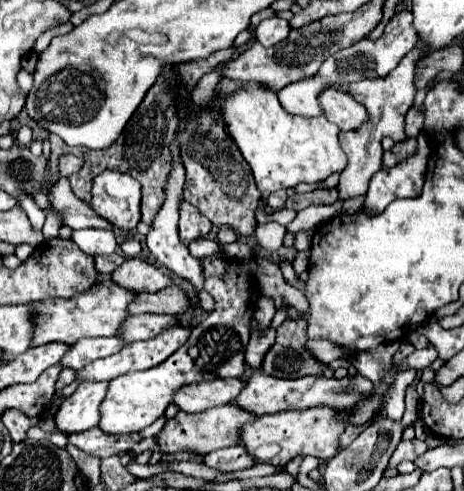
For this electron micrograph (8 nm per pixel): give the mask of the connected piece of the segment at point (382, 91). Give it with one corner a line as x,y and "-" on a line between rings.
413,49
385,77
361,79
361,81
355,81
355,83
349,85
349,95
367,109
367,121
353,131
341,131
339,133
341,149
347,155
347,167
343,169
339,185
337,185
341,199
367,193
369,179
381,169
381,157
383,157
381,139
383,137
391,137
393,141
405,139
403,123
405,123
405,113
409,111
409,107
413,105
413,99
415,99
415,83
413,83
415,81
415,63
421,57
423,57
421,49

